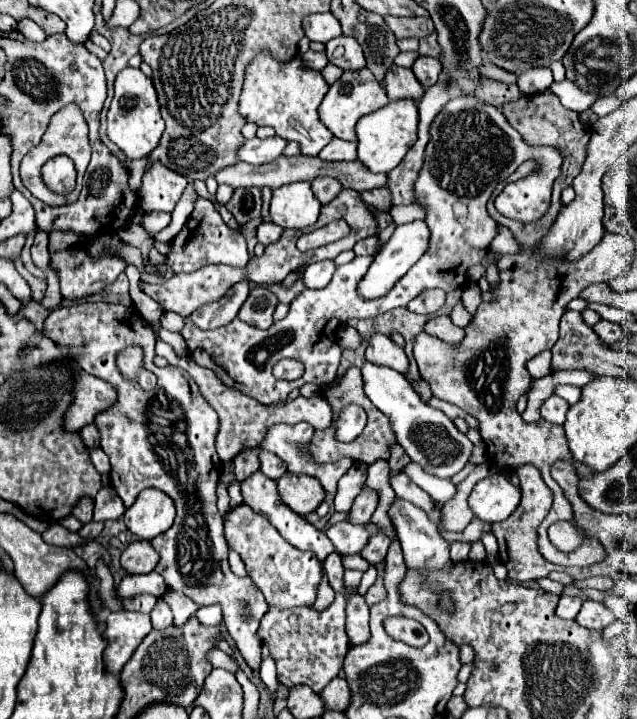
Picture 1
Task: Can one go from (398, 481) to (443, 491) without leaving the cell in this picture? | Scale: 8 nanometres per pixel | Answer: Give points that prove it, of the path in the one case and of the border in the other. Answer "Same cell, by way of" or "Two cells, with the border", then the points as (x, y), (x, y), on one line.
Two cells, with the border (403, 471), (417, 486), (419, 486), (419, 488), (421, 488), (421, 490), (427, 492), (427, 494), (429, 494), (429, 496), (434, 500), (434, 502)

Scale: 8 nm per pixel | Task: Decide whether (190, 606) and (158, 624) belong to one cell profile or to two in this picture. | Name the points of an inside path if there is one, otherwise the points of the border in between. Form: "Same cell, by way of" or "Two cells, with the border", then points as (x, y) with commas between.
Two cells, with the border (163, 596), (165, 602), (169, 604), (171, 610), (173, 611), (175, 624)

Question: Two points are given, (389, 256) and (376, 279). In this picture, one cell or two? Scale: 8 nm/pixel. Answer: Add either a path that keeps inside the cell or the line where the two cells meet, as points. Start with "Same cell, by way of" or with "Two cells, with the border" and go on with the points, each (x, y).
Same cell, by way of (386, 267)

